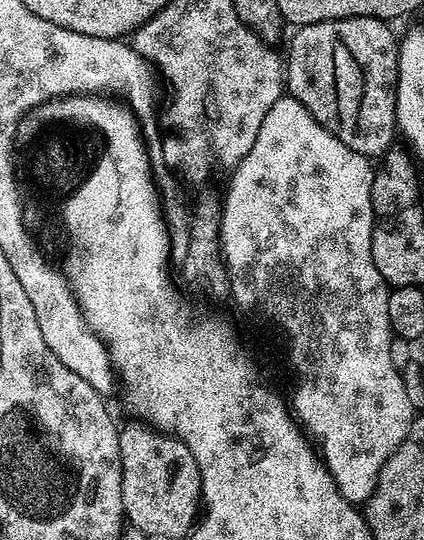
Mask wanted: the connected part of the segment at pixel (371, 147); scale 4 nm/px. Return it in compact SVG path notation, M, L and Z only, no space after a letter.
M339 18L329 22L301 26L293 33L296 35L292 38L292 47L289 48L288 54L286 50L287 93L291 97L297 98L306 108L306 112L310 112L310 116L314 116L314 120L318 120L318 124L322 124L322 128L326 128L326 132L330 132L338 140L342 140L342 144L346 144L346 148L354 148L354 152L364 154L369 160L379 159L387 150L393 149L395 142L392 141L397 141L398 138L396 128L396 73L398 72L400 52L398 38L392 35L392 30L388 26L391 25L383 18Z

